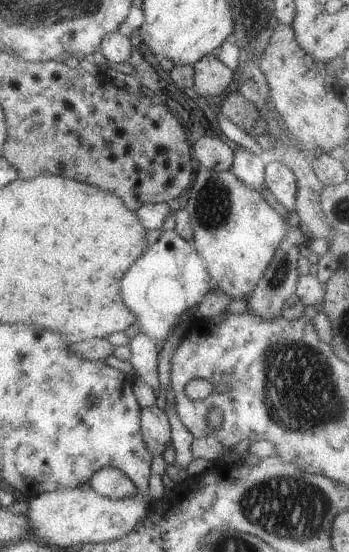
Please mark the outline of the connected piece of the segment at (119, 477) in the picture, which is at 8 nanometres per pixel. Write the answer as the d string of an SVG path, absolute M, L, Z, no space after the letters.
M108 467L92 475L90 486L95 493L112 500L130 498L135 491L132 481L122 471Z

